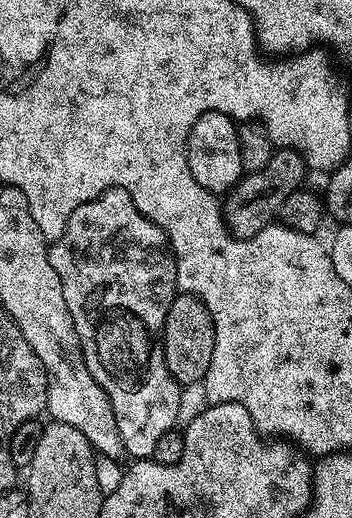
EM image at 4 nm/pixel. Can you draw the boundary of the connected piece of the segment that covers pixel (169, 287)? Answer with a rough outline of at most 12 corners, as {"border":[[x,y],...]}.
{"border":[[130,194],[76,210],[48,259],[124,454],[182,387],[162,341],[164,233]]}

